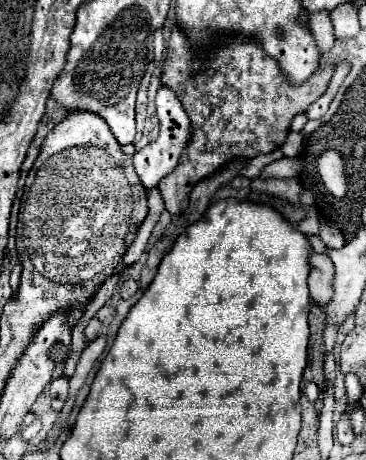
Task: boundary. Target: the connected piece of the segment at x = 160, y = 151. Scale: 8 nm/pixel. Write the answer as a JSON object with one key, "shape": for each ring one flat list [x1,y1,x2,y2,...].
{"shape":[[164,84,158,88,156,108,158,108,158,118,160,118,160,136,158,136,158,140,156,142,150,142,148,146,144,146,142,150,136,150,132,154,134,168,138,172,140,182,146,186,146,190,158,186,158,182,178,166,180,156,186,150,186,146,188,146,190,138,192,138,192,132,194,132,192,130,192,122,186,116,186,112,182,110,180,100,176,98,176,94,174,94,172,88,168,88]]}

